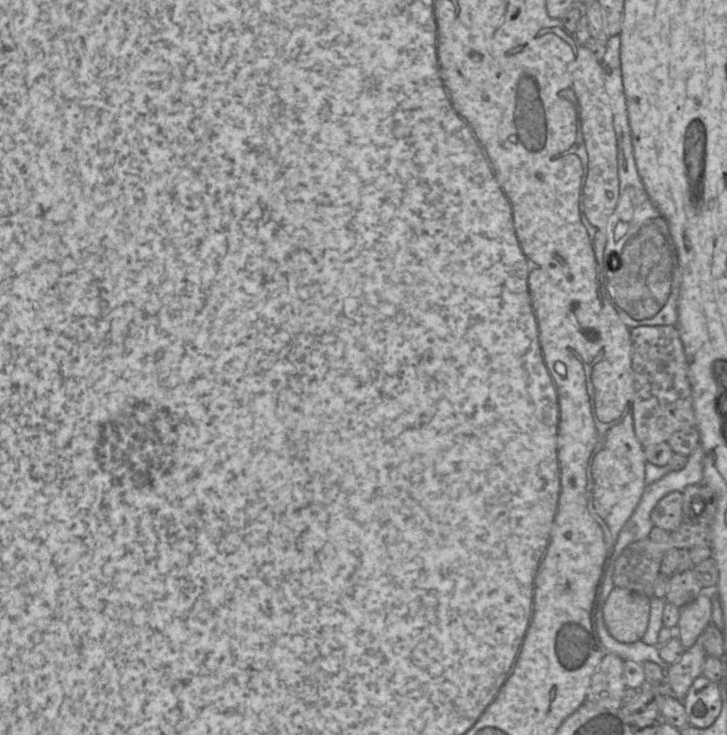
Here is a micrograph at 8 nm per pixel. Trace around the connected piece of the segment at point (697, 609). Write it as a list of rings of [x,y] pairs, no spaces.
[[[703,591],[695,600],[680,608],[679,611],[680,617],[674,631],[684,648],[688,649],[703,635],[711,623],[711,592]]]

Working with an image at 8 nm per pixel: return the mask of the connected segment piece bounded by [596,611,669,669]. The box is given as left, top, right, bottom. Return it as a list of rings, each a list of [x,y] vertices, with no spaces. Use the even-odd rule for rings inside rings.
[[[600,611],[597,614],[596,628],[598,638],[605,652],[616,654],[624,661],[634,661],[641,664],[644,662],[654,662],[663,669],[669,666],[660,657],[658,646],[650,646],[642,641],[625,644],[615,640],[609,634],[603,616],[600,616]]]

